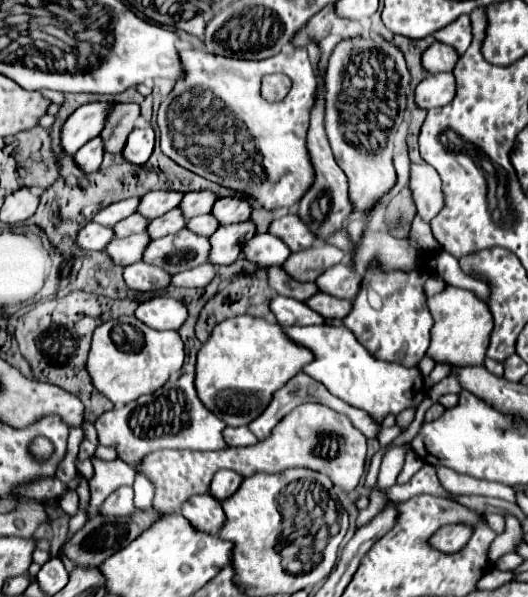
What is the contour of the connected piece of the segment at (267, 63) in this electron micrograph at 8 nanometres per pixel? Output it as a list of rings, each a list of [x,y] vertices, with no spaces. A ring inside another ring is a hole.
[[[295,49],[293,53],[281,53],[263,61],[229,59],[211,55],[207,51],[181,51],[179,55],[185,69],[185,79],[177,81],[175,89],[163,99],[157,113],[161,151],[181,167],[217,185],[255,197],[267,211],[297,205],[303,193],[307,193],[311,187],[311,181],[315,181],[315,169],[311,169],[311,159],[307,153],[307,125],[311,105],[315,105],[317,81],[307,57],[307,49]],[[269,73],[285,73],[293,81],[289,95],[279,103],[269,103],[259,97],[261,77]]]

